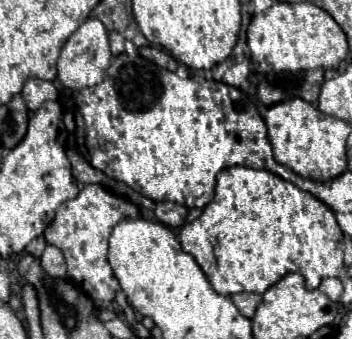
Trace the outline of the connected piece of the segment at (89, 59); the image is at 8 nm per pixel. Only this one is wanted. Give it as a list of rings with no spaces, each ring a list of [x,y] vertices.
[[[88,17],[84,23],[80,23],[78,31],[72,33],[60,53],[58,59],[58,81],[62,87],[66,89],[86,89],[86,87],[94,87],[104,79],[104,73],[110,65],[110,47],[108,47],[108,31],[102,25],[100,19],[96,17]]]

